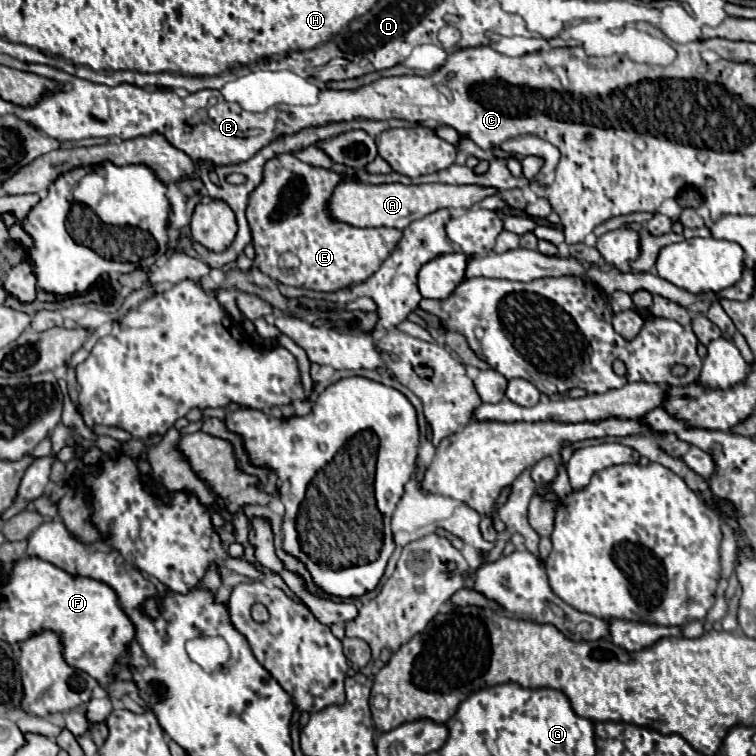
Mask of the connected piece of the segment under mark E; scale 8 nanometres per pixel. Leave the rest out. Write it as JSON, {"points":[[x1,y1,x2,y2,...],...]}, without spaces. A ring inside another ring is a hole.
{"points":[[280,154,266,162,264,180,252,192,246,210,256,250,256,268,282,284,322,292,336,292,340,288,360,284,372,276,376,268,380,268,400,242,400,230,354,228,332,220,326,212,326,202,338,182,338,174,308,166,292,154],[284,252,292,252,300,258,298,272,284,274,278,268,278,258]]}

